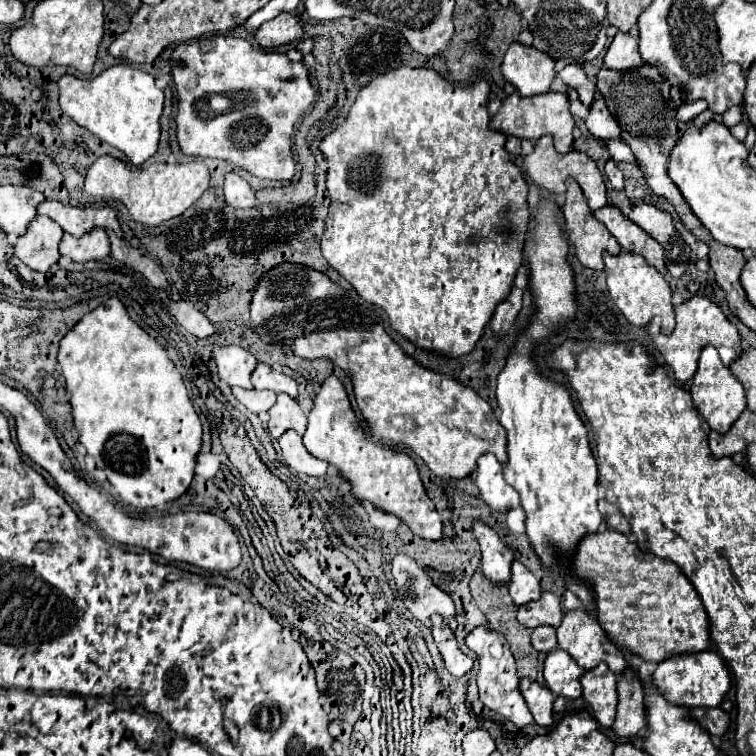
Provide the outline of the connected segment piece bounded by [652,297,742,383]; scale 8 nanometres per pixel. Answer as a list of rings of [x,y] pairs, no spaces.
[[[692,297],[692,299],[684,301],[682,305],[674,307],[674,313],[676,313],[674,331],[670,335],[656,335],[656,337],[652,337],[652,341],[658,347],[658,351],[662,353],[664,361],[672,367],[674,377],[680,383],[686,383],[688,379],[694,377],[700,349],[706,345],[716,347],[722,363],[726,363],[726,365],[730,365],[738,355],[742,355],[738,329],[726,319],[722,309],[718,305],[714,305],[708,297]]]

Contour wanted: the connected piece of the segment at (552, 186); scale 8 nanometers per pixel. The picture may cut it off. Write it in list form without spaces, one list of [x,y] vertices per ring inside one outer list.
[[[542,135],[536,145],[534,145],[534,151],[530,155],[524,157],[524,169],[526,169],[526,175],[532,177],[532,181],[538,185],[538,187],[544,187],[548,189],[550,193],[554,195],[562,195],[564,193],[564,181],[566,177],[574,177],[578,181],[578,185],[582,187],[584,191],[584,197],[588,201],[588,207],[592,211],[604,207],[608,201],[606,201],[606,187],[604,187],[604,181],[602,181],[602,175],[594,163],[594,159],[590,159],[586,153],[582,151],[568,151],[568,153],[558,153],[554,149],[554,143],[552,143],[552,137],[550,135]]]

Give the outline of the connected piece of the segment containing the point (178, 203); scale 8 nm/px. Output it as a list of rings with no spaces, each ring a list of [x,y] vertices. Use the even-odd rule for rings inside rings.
[[[102,155],[90,165],[84,191],[92,197],[118,199],[128,207],[130,217],[136,223],[142,223],[146,227],[156,227],[162,221],[182,215],[208,189],[208,179],[210,179],[208,167],[202,161],[176,163],[176,165],[148,163],[140,169],[132,169],[116,157]]]

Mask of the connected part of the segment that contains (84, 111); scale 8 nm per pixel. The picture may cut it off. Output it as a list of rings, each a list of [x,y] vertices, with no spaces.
[[[114,65],[92,79],[64,75],[58,79],[60,109],[80,127],[88,129],[102,141],[120,149],[134,165],[156,153],[160,139],[160,113],[164,107],[164,91],[156,87],[150,73],[128,65]]]

